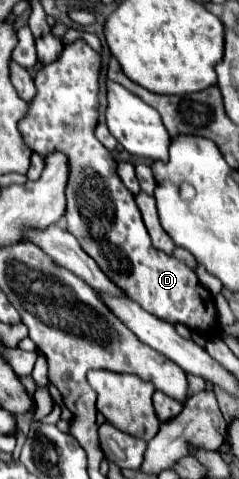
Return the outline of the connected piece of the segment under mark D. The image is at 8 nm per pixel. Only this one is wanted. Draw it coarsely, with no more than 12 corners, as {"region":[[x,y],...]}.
{"region":[[100,55],[40,65],[18,123],[66,155],[68,231],[152,315],[214,333],[210,291],[154,249],[94,137]]}

